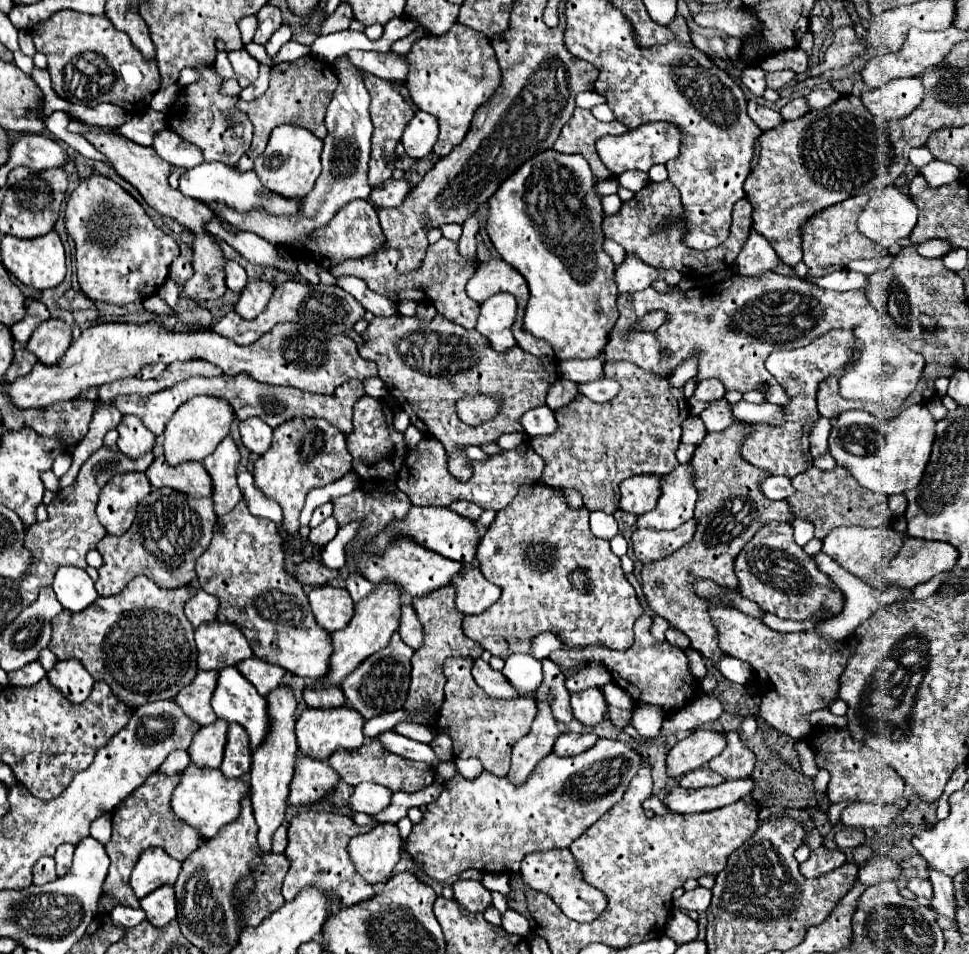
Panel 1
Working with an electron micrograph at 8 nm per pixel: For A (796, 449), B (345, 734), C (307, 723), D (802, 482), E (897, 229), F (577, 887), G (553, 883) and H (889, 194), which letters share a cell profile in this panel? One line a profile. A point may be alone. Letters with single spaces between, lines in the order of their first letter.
A
B C
D
E H
F G

